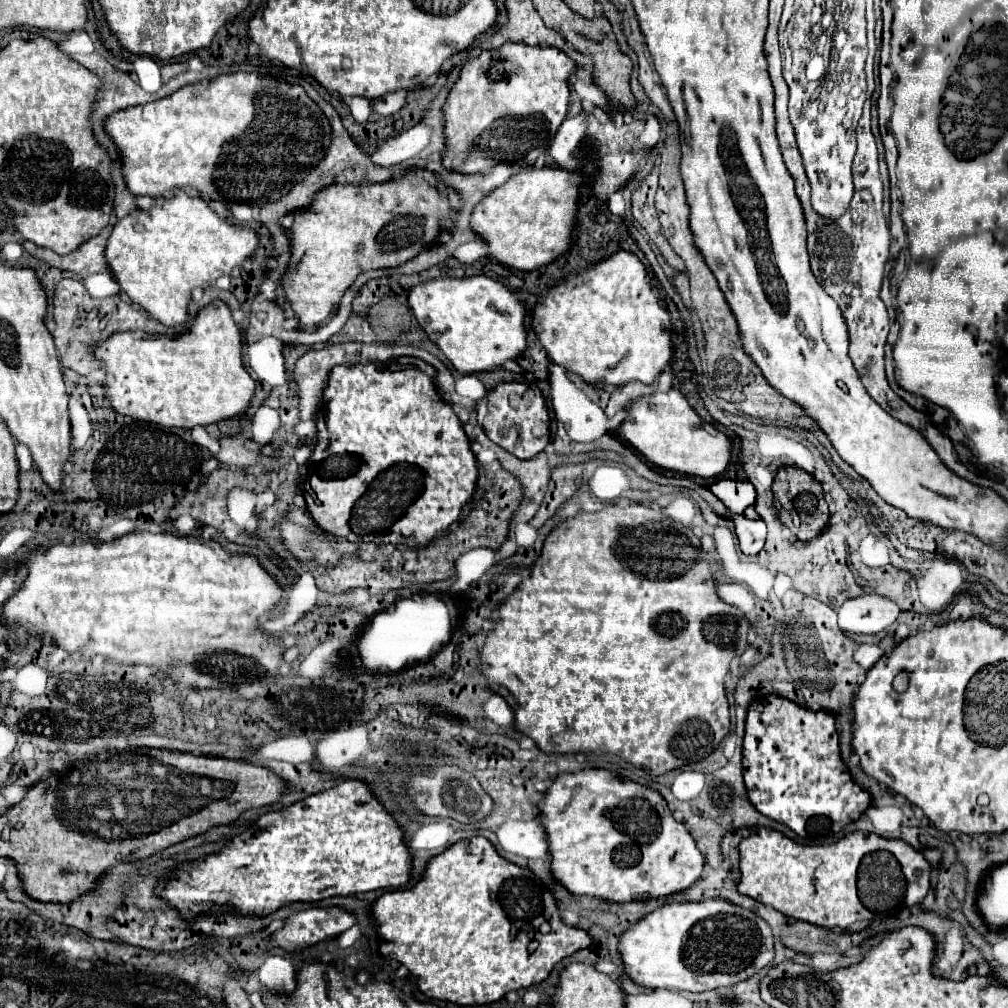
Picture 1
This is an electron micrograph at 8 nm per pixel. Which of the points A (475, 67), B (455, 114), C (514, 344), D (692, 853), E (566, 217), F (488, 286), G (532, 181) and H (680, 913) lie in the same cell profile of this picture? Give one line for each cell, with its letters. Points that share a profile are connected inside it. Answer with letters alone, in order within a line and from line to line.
A B
C F
D
E G
H

